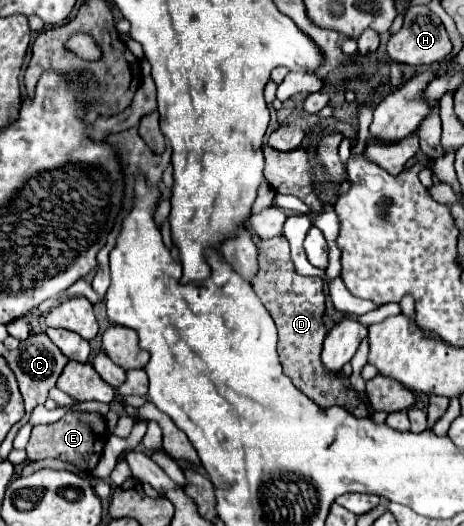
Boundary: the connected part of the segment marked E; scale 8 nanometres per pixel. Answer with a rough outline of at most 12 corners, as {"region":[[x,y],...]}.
{"region":[[98,413],[34,425],[28,459],[60,457],[90,473],[108,439]]}

